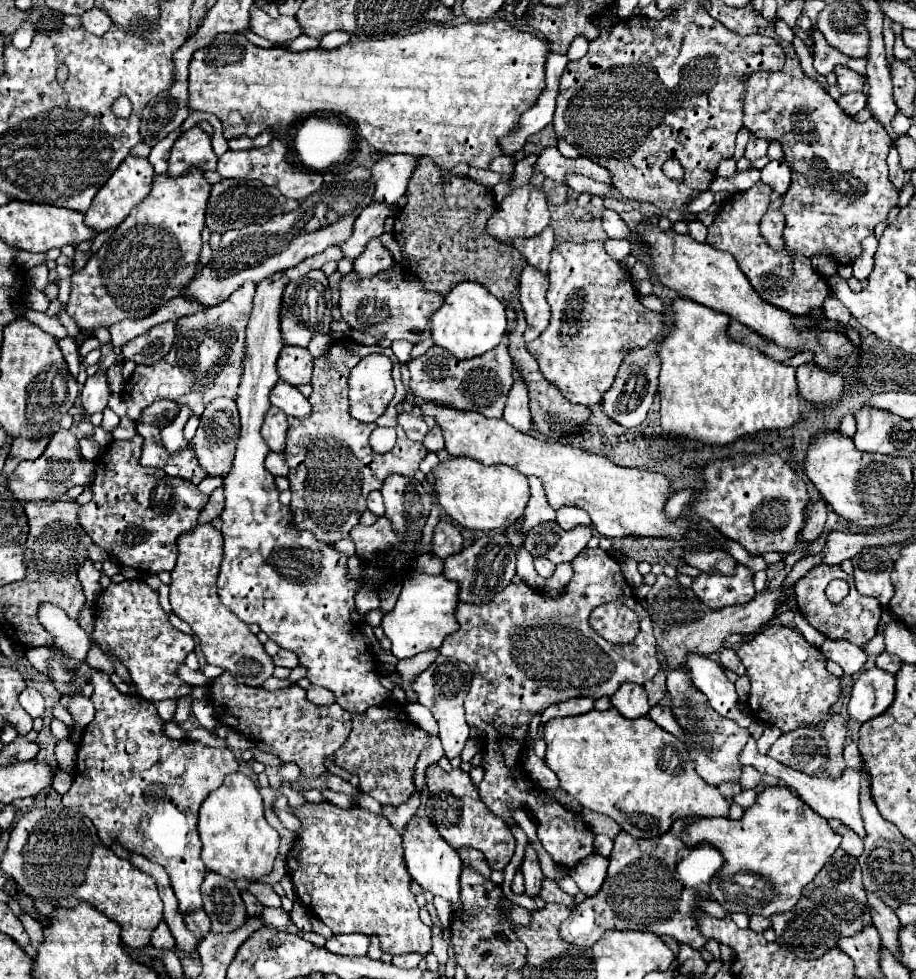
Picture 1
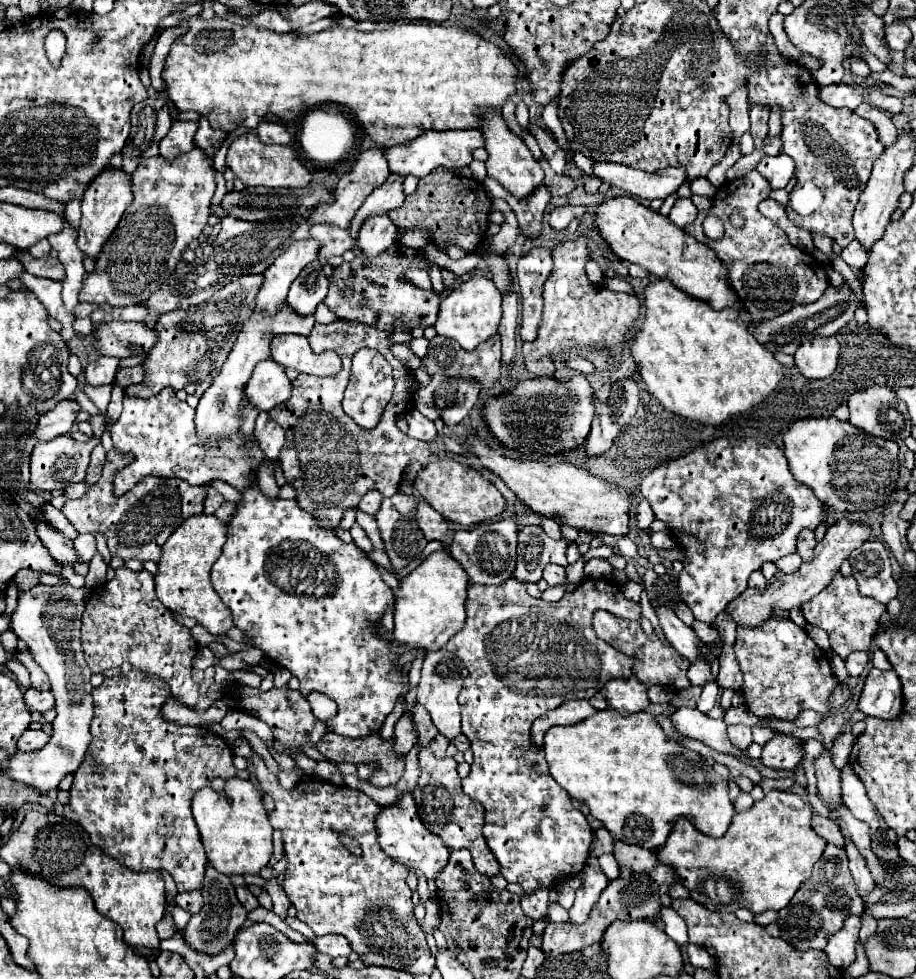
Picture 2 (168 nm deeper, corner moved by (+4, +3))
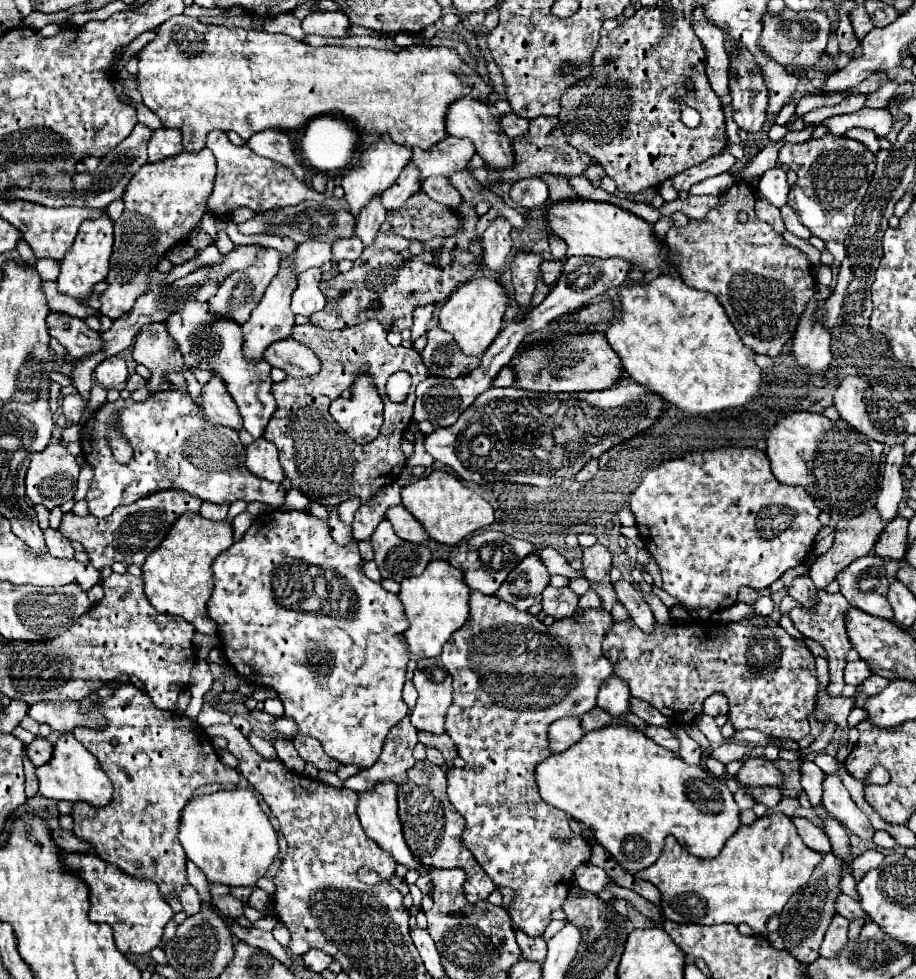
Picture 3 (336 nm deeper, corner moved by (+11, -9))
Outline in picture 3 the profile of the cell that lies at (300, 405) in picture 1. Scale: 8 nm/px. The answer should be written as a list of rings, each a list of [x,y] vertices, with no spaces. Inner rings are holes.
[[[189,301],[181,307],[177,307],[175,313],[171,313],[165,321],[169,337],[177,343],[181,349],[181,355],[185,359],[185,365],[191,369],[209,369],[213,375],[217,375],[233,401],[239,407],[239,413],[243,417],[243,427],[259,439],[275,411],[275,399],[271,395],[271,365],[261,359],[261,361],[247,361],[243,355],[243,327],[227,317],[217,317],[209,303],[199,303],[199,301]]]

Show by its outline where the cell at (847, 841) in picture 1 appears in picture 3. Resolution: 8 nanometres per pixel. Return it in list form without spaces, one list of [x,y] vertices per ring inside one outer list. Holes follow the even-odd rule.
[[[793,817],[791,821],[793,821],[793,825],[797,827],[797,833],[801,835],[803,843],[805,843],[809,849],[813,849],[813,851],[817,851],[817,853],[829,853],[829,851],[831,851],[829,837],[823,833],[821,827],[817,827],[817,825],[813,825],[811,821],[801,819],[801,817]]]

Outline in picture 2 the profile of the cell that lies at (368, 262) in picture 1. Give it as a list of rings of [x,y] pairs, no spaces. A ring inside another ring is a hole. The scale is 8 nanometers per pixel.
[[[380,215],[380,217],[366,219],[358,235],[356,251],[368,259],[374,259],[382,255],[396,241],[398,241],[398,229],[394,227],[388,215]]]

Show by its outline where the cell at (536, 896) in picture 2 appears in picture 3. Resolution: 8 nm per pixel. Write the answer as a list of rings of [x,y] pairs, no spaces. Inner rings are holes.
[[[515,931],[517,935],[517,943],[521,947],[521,957],[525,961],[535,961],[535,963],[545,963],[545,955],[547,955],[547,943],[541,939],[529,939],[529,935],[525,935],[523,931]]]

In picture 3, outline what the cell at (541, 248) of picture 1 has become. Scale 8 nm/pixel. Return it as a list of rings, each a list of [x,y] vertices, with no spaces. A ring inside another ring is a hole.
[[[527,177],[527,179],[519,179],[517,183],[511,185],[509,191],[511,199],[525,207],[525,209],[535,209],[535,207],[543,207],[549,199],[549,191],[547,185],[541,177]]]

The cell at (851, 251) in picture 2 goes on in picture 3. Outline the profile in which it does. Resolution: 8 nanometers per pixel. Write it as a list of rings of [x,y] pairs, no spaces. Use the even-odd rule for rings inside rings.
[[[827,241],[827,251],[835,257],[835,265],[839,265],[843,259],[845,259],[845,249],[843,249],[843,243],[841,241]]]

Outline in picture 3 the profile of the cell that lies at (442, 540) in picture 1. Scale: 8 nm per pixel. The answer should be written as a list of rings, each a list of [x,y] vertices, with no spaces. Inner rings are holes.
[[[393,505],[385,511],[385,517],[391,521],[395,533],[405,539],[405,541],[413,541],[413,543],[425,543],[427,535],[425,529],[421,527],[421,523],[417,523],[417,519],[413,519],[413,515],[409,515],[405,511],[403,505]]]

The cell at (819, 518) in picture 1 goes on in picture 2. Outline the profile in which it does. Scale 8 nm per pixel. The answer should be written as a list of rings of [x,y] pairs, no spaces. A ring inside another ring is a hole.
[[[804,529],[798,537],[798,555],[802,557],[802,561],[808,561],[812,559],[812,549],[816,545],[816,539],[814,539],[814,531],[812,529]]]

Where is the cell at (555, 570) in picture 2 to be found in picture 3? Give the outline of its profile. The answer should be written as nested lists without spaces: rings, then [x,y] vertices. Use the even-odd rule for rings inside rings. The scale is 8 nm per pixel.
[[[547,587],[543,591],[543,611],[553,619],[567,619],[575,613],[579,597],[569,587]]]

